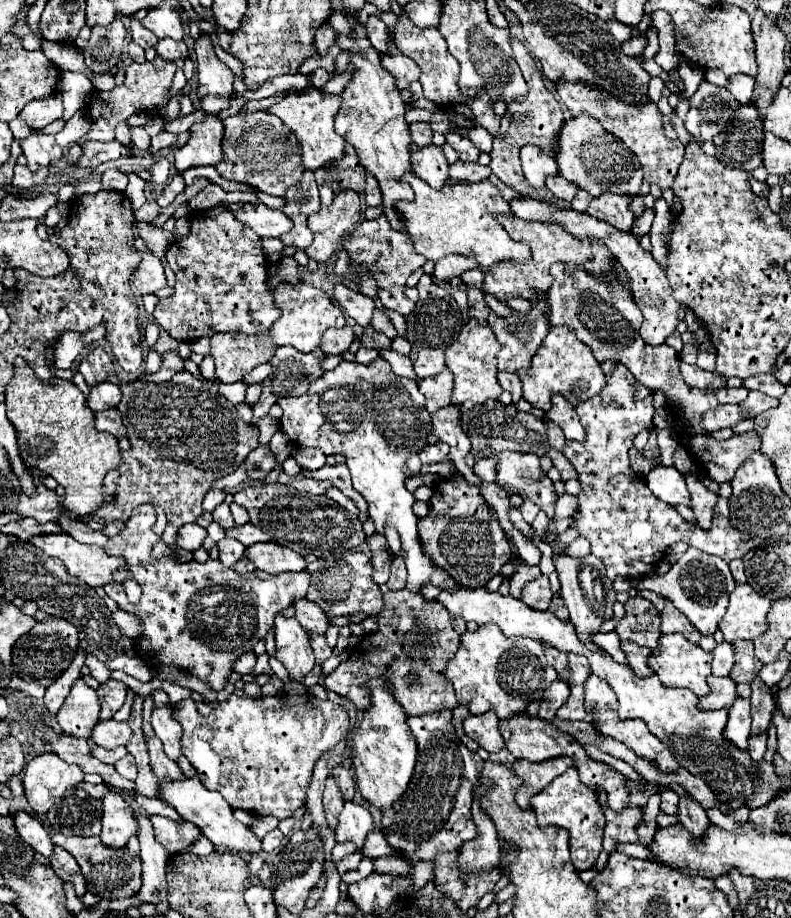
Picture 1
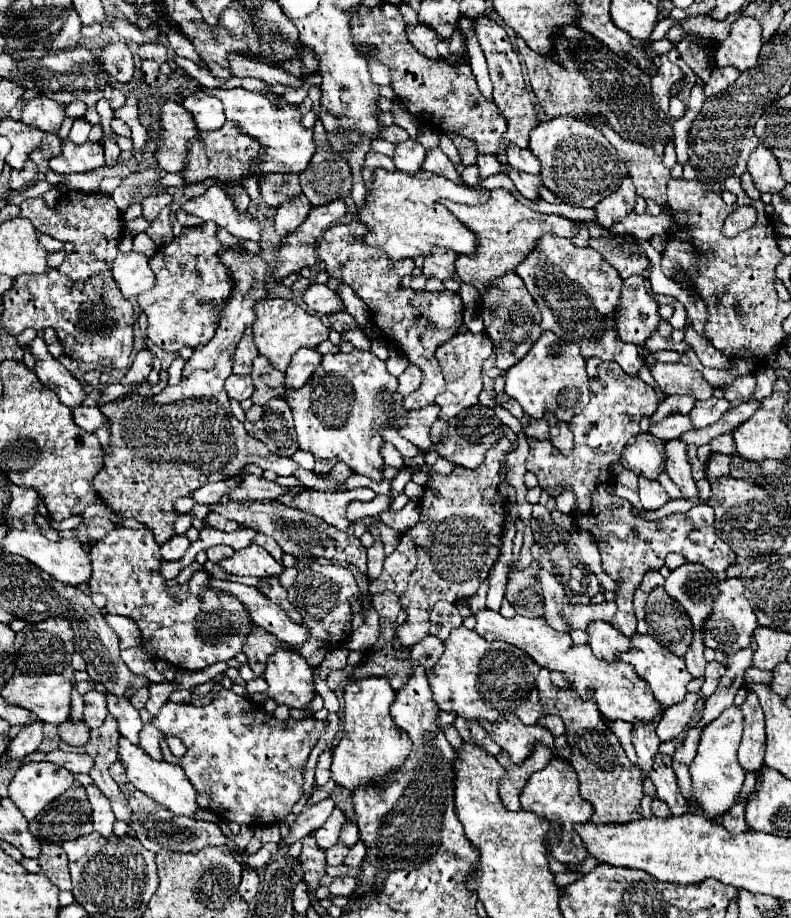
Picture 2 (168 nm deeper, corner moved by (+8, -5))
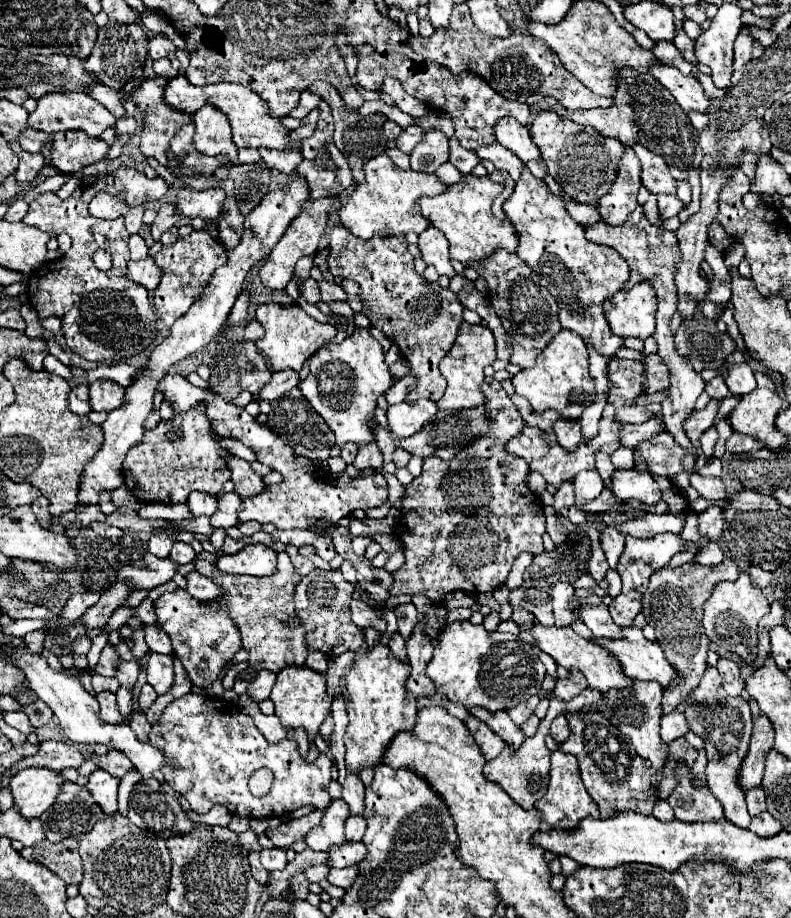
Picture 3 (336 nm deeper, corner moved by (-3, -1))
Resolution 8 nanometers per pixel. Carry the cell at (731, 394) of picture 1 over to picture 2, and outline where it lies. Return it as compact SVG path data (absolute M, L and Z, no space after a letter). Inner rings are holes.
M719 398L697 400L693 410L689 412L689 416L697 428L703 428L703 426L717 422L729 408L731 408L731 402L727 402L725 398L723 400L719 400Z

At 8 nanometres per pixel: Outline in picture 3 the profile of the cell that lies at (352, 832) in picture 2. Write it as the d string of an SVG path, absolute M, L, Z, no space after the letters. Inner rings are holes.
M346 774L346 782L342 786L342 800L346 800L352 814L364 812L364 784L360 780L360 774Z

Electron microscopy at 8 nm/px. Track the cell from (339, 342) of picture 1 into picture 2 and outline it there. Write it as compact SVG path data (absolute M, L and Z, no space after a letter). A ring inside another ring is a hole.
M301 348L297 350L297 354L293 356L291 364L285 370L285 388L301 388L309 376L313 374L313 370L317 370L317 366L321 364L321 354L315 348Z

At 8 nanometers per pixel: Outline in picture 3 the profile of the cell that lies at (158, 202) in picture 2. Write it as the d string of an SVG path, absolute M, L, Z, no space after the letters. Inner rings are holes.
M172 204L162 206L162 208L158 210L158 214L156 214L154 224L150 226L150 228L152 228L152 232L150 232L150 234L152 234L154 242L158 242L158 240L160 240L160 236L162 236L166 230L170 230L178 220L180 220L180 218L176 216L176 212L174 212L174 206L172 206Z

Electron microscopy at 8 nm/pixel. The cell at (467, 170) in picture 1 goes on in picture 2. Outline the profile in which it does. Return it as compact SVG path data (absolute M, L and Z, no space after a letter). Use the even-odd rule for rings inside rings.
M433 148L433 150L427 152L427 158L423 162L423 170L445 176L445 178L449 178L449 180L453 180L457 184L463 184L461 174L455 170L453 162L449 162L449 158L445 158L445 154L439 148Z

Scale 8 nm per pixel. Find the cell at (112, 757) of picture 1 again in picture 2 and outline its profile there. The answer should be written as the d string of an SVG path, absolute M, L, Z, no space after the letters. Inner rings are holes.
M61 750L49 752L45 760L53 762L57 766L63 766L63 768L67 768L73 774L77 774L77 772L87 774L93 768L93 764L95 764L95 760L89 754L85 754L85 752L81 752L81 754L69 754L69 752L61 752Z

